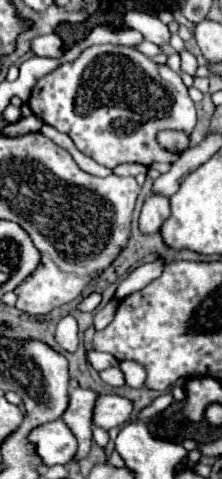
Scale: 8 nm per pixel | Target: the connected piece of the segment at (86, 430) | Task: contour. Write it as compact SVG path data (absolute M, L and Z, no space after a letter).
M70 389L70 401L66 407L66 413L60 417L70 431L78 439L78 453L76 459L82 459L88 455L92 445L92 409L94 409L96 393L88 389Z

